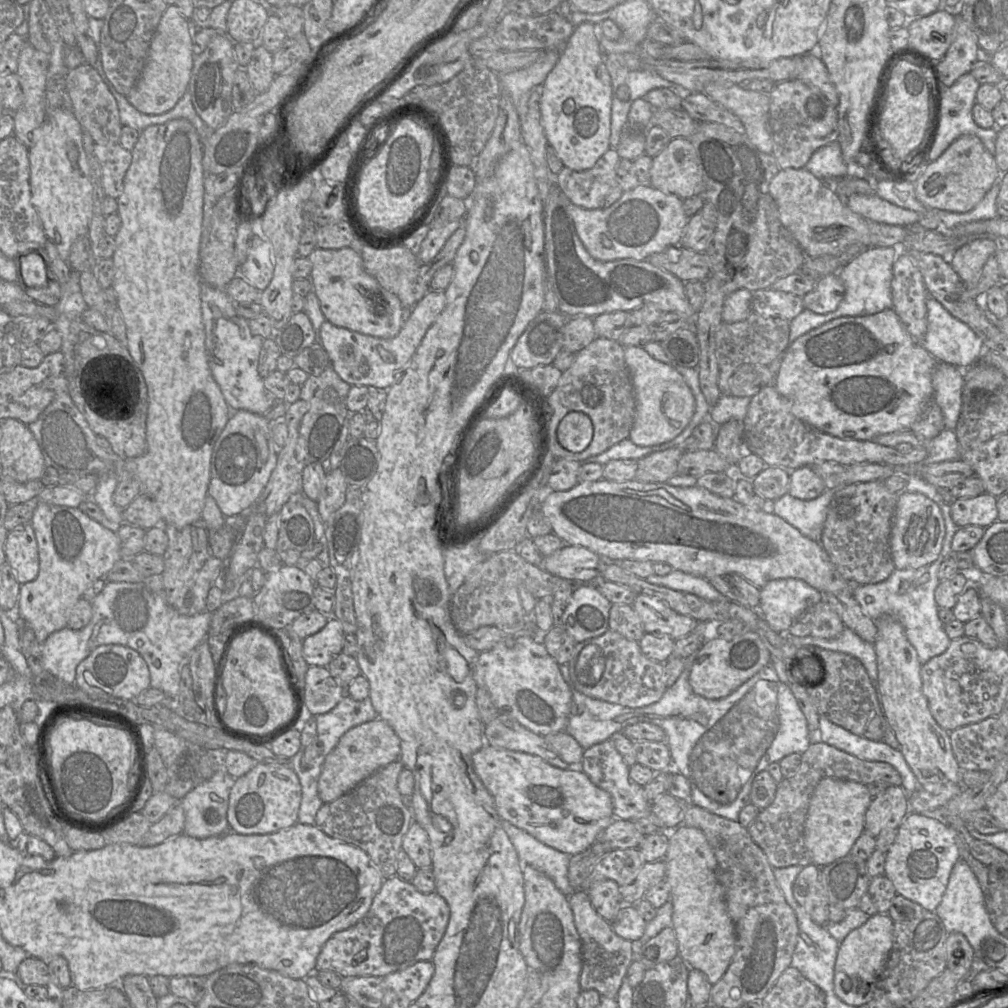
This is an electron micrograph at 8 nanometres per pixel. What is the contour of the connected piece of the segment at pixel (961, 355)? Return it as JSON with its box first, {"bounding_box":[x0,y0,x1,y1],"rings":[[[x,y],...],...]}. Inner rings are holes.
{"bounding_box":[922,296,985,370],"rings":[[[929,296],[926,306],[927,331],[922,340],[924,348],[939,362],[952,364],[962,370],[976,363],[985,350],[985,345],[976,333],[947,311],[937,299]]]}

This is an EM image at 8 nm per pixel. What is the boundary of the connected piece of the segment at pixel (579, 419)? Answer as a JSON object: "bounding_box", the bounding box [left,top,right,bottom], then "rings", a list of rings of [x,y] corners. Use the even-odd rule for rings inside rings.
{"bounding_box":[557,411,593,454],"rings":[[[579,411],[568,412],[557,426],[557,442],[564,450],[579,454],[593,438],[593,424],[588,415]]]}

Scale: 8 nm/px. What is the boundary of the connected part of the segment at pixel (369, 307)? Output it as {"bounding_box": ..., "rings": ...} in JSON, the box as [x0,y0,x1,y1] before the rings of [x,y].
{"bounding_box":[308,247,402,339],"rings":[[[316,247],[308,256],[312,263],[310,280],[325,319],[332,324],[362,334],[389,339],[402,327],[402,304],[368,274],[358,252],[351,247],[322,249]]]}

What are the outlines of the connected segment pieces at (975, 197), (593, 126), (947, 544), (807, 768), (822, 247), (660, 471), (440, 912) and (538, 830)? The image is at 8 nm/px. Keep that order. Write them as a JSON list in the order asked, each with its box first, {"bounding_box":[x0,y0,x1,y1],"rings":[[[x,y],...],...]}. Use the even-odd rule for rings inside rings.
[{"bounding_box":[914,135,1002,213],"rings":[[[962,135],[939,158],[931,161],[914,181],[915,195],[927,208],[964,213],[973,209],[1002,173],[994,156],[975,135]]]},{"bounding_box":[540,22,611,171],"rings":[[[583,22],[574,28],[572,35],[562,47],[557,64],[542,84],[540,98],[541,125],[544,128],[545,137],[548,145],[555,150],[565,167],[574,171],[591,169],[610,148],[611,107],[611,77],[604,62],[600,44],[594,35],[594,25]],[[566,100],[573,100],[575,103],[575,111],[572,114],[566,114],[563,111],[563,104]]]},{"bounding_box":[852,475,959,664],"rings":[[[919,475],[907,477],[905,491],[922,493],[935,503],[939,503],[945,524],[945,536],[941,552],[938,558],[923,567],[916,569],[895,569],[884,581],[874,584],[853,585],[852,594],[859,603],[863,613],[873,620],[878,620],[882,616],[891,616],[897,619],[903,626],[907,639],[916,649],[921,664],[926,663],[931,658],[944,653],[951,642],[945,632],[944,623],[938,616],[939,607],[935,601],[934,593],[940,583],[938,571],[940,565],[947,556],[953,553],[952,539],[959,529],[951,517],[950,503],[944,500],[938,489],[927,482]],[[870,596],[874,600],[867,602],[866,597]]]},{"bounding_box":[747,739,902,868],"rings":[[[813,739],[802,753],[800,766],[795,773],[785,776],[777,783],[773,801],[760,810],[753,822],[747,826],[751,838],[765,853],[773,868],[791,865],[804,867],[813,863],[804,841],[804,825],[813,791],[824,777],[850,780],[865,785],[876,780],[885,781],[890,785],[902,785],[901,775],[892,765],[886,762],[862,760],[820,739]]]},{"bounding_box":[769,168,906,257],"rings":[[[804,168],[780,169],[769,184],[779,219],[807,257],[840,254],[853,244],[864,247],[900,247],[906,235],[903,226],[877,223],[851,211],[843,198]]]},{"bounding_box":[634,447,686,483],"rings":[[[673,447],[653,452],[637,461],[634,480],[639,482],[665,483],[677,474],[678,462],[686,450]]]},{"bounding_box":[316,876,450,978],"rings":[[[392,876],[383,881],[363,918],[326,941],[316,960],[316,972],[333,971],[341,978],[384,977],[419,961],[429,961],[446,931],[449,917],[450,908],[436,891],[423,894],[411,881]]]},{"bounding_box":[473,744,614,856],"rings":[[[486,744],[474,753],[473,767],[487,790],[491,793],[497,812],[503,820],[531,834],[540,842],[570,856],[588,849],[598,835],[614,819],[610,793],[596,786],[582,770],[555,767],[541,757]]]}]

